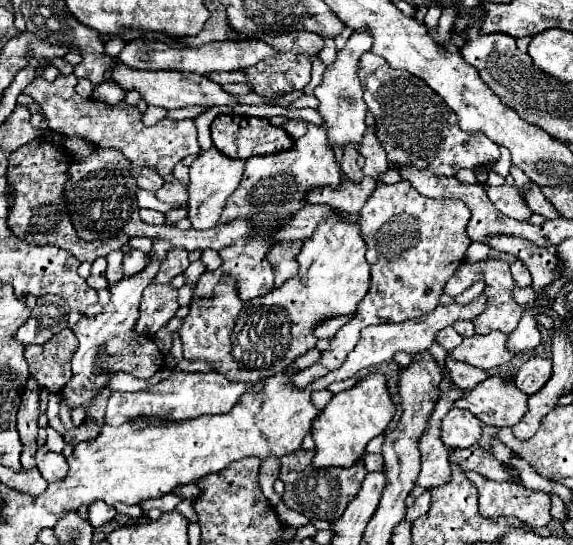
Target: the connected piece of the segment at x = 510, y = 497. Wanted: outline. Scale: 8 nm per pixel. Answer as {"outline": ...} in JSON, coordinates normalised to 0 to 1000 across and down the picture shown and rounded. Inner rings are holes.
{"outline":[[[813,864],[813,875],[831,890],[834,897],[834,919],[838,919],[838,945],[841,949],[869,949],[869,945],[890,945],[904,949],[918,963],[932,967],[949,967],[960,960],[960,912],[946,901],[928,901],[901,886],[883,886],[883,883],[859,883],[848,879],[845,872],[834,872],[827,864]]]}

